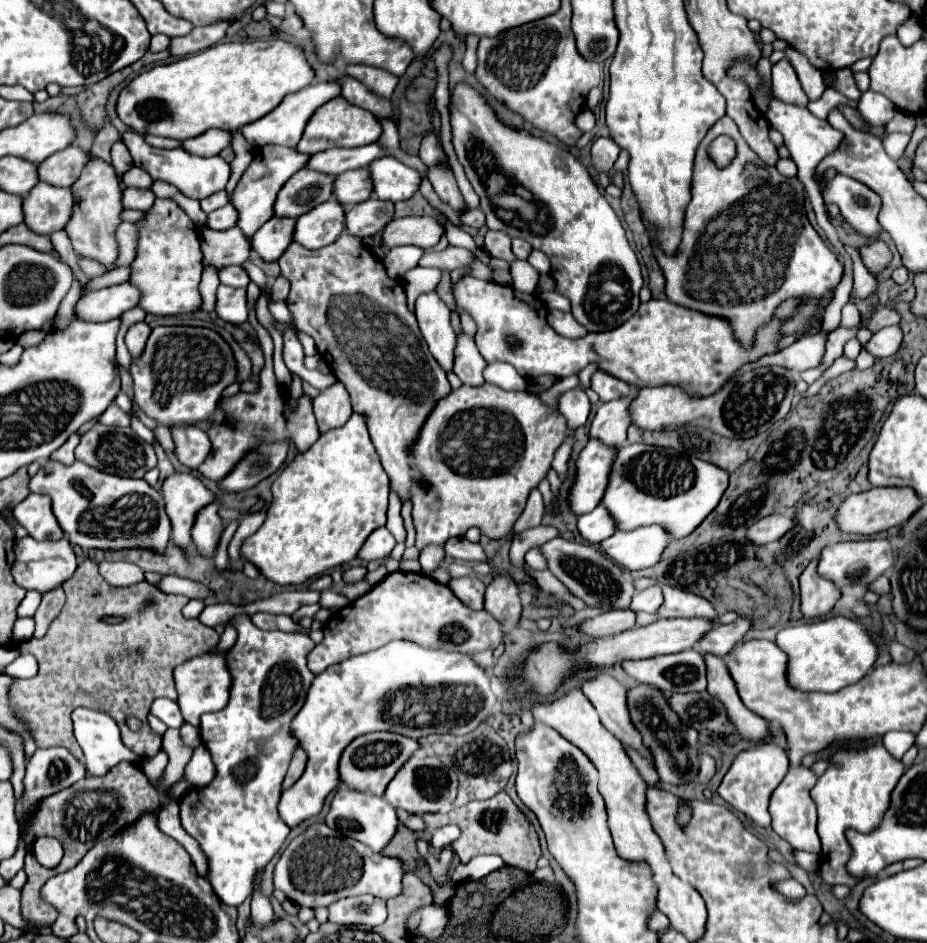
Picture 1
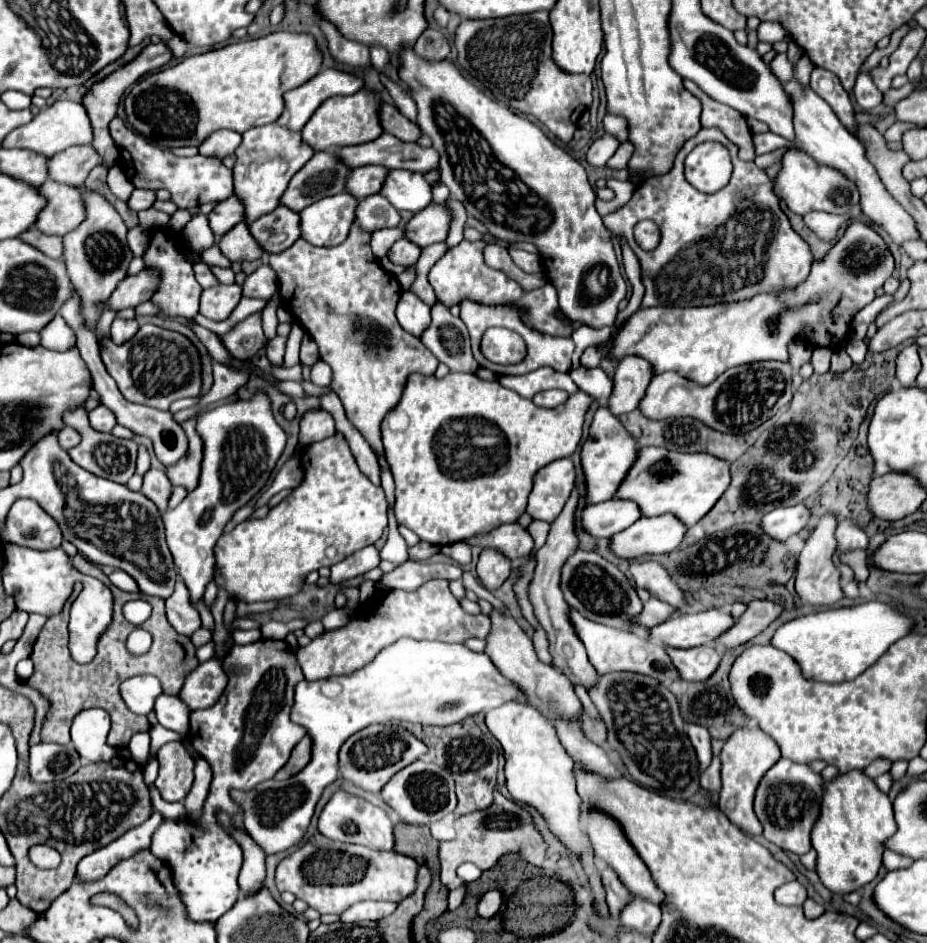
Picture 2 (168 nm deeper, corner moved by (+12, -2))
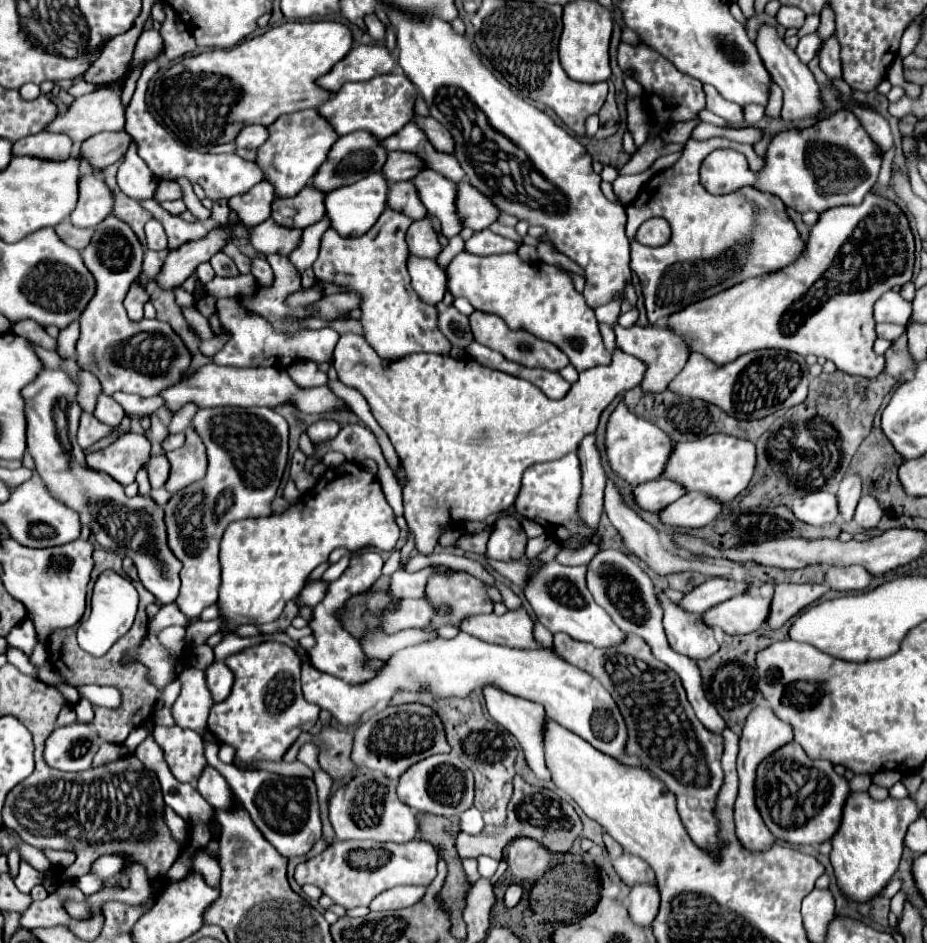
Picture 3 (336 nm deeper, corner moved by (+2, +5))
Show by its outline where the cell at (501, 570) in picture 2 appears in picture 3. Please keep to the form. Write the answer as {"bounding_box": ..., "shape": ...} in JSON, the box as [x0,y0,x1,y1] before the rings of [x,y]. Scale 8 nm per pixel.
{"bounding_box":[487,517,527,561],"shape":[[[503,517],[495,525],[497,527],[487,541],[487,557],[497,561],[519,561],[525,555],[527,545],[521,523],[513,517]]]}

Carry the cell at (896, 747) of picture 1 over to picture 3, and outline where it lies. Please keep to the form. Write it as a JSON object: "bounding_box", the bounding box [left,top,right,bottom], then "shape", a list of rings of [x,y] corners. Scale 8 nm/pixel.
{"bounding_box":[851,773,873,791],"shape":[[[863,773],[863,775],[855,775],[851,779],[851,791],[867,791],[869,785],[873,781],[873,775],[871,773]]]}

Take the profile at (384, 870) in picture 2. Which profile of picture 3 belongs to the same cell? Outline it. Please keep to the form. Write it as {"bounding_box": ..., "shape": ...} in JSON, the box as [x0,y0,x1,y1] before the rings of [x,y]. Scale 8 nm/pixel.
{"bounding_box":[295,839,439,909],"shape":[[[335,839],[323,853],[299,863],[295,867],[295,881],[299,885],[317,885],[333,903],[345,909],[369,905],[375,895],[397,885],[423,885],[435,879],[439,855],[431,843],[413,839],[409,843],[377,843],[377,841],[339,841]]]}

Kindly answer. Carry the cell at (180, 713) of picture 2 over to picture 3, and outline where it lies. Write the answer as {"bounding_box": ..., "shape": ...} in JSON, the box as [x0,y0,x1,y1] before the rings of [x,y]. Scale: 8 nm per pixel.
{"bounding_box":[171,667,213,733],"shape":[[[187,667],[179,675],[181,693],[171,707],[173,719],[179,727],[203,733],[207,727],[207,715],[213,705],[211,693],[205,685],[205,673],[195,667]]]}

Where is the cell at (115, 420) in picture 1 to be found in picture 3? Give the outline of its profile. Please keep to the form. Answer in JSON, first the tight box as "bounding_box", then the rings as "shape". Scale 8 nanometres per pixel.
{"bounding_box":[93,395,125,425],"shape":[[[101,395],[99,399],[97,399],[97,407],[95,407],[95,413],[93,413],[101,423],[105,423],[105,425],[119,425],[121,423],[121,419],[123,419],[123,415],[125,415],[125,411],[123,411],[123,407],[117,403],[117,401],[113,401],[109,395]]]}

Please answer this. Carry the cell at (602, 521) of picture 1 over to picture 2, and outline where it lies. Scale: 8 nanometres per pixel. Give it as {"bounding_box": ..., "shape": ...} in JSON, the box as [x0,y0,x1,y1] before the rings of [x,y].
{"bounding_box":[581,498,641,538],"shape":[[[611,498],[601,504],[587,506],[581,514],[581,522],[591,536],[609,538],[641,518],[641,510],[631,500]]]}

